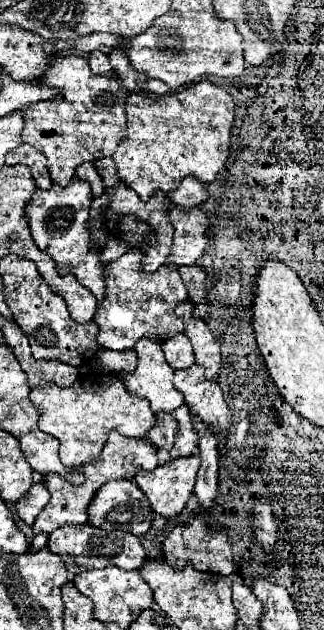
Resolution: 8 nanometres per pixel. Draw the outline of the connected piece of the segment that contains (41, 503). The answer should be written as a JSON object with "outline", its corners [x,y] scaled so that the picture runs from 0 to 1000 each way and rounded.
{"outline":[[[105,767],[86,779],[86,786],[74,786],[56,798],[49,798],[49,811],[62,817],[62,824],[80,830],[80,833],[99,833],[111,817],[148,802],[154,795],[154,783],[136,770],[123,767]]]}

